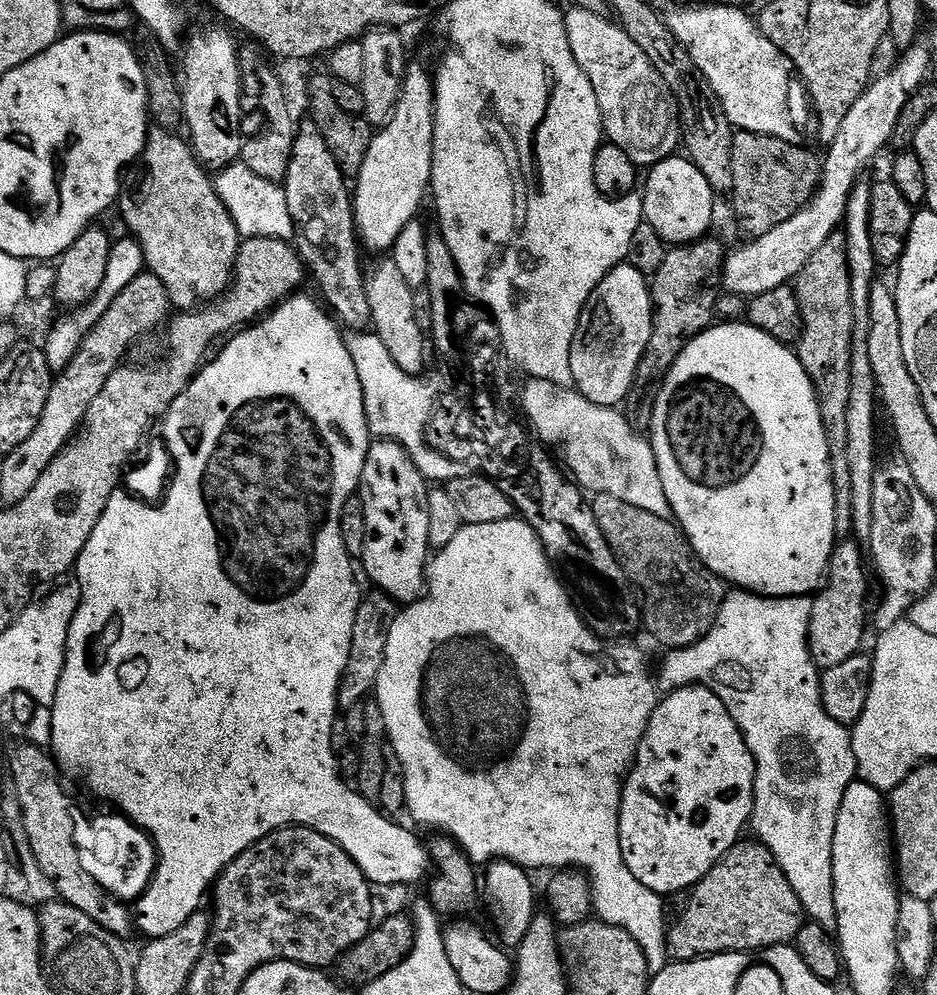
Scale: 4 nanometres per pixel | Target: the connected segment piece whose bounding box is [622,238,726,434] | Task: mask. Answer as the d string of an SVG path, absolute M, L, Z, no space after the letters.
M705 238L696 240L693 244L669 247L664 253L662 266L658 266L656 275L651 277L650 342L646 346L646 354L642 354L642 362L638 362L628 399L622 405L628 423L641 434L647 433L652 427L657 388L670 374L678 354L686 350L686 346L695 336L705 332L716 316L716 297L724 275L726 247L724 248L722 241L712 239Z

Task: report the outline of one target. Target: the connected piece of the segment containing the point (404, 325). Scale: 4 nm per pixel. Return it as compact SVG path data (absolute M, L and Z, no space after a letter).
M380 258L367 273L368 301L372 315L374 334L380 339L380 347L390 350L390 358L398 362L402 370L412 375L419 375L424 366L424 344L426 348L426 332L418 328L414 320L414 289L402 278L395 260Z

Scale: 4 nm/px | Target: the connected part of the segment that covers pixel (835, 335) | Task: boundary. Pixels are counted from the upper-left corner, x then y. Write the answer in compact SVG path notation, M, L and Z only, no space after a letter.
M836 231L833 236L826 238L826 242L822 242L822 246L818 246L818 250L814 250L814 254L806 262L806 266L800 275L794 281L794 291L798 302L800 303L800 317L804 323L804 331L800 333L798 341L798 355L802 366L806 370L806 374L810 378L810 382L816 391L816 401L818 402L818 410L822 414L822 426L826 430L826 442L830 450L830 466L832 467L832 477L834 478L834 490L836 491L836 505L834 506L834 522L836 523L836 535L840 538L848 538L853 535L852 531L852 515L854 514L854 494L852 493L852 483L850 482L850 465L848 462L848 411L850 407L850 386L852 385L852 331L854 330L854 302L850 302L850 270L848 269L848 243L844 237L843 231Z

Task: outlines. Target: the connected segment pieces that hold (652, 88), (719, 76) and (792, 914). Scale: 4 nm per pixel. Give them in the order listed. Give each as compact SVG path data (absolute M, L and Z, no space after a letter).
M575 6L564 12L564 25L568 31L570 50L574 54L574 62L582 66L586 78L594 86L594 94L598 98L598 110L604 123L604 136L622 150L636 163L637 169L648 170L652 165L667 160L681 147L680 105L676 96L668 89L668 83L658 74L658 70L642 54L642 46L626 34L626 30L613 22L608 16L590 14L590 10L582 10Z
M712 2L702 5L701 8L676 8L672 13L667 13L666 19L668 29L690 54L696 71L700 73L711 95L720 103L720 109L726 114L733 129L799 141L800 132L788 113L788 75L793 75L793 66L788 60L788 55L778 50L778 46L774 46L774 42L764 36L759 23L753 17L751 20L748 14L743 8L727 8L718 2Z
M749 839L737 842L691 889L686 914L666 932L668 954L673 961L703 960L705 956L717 956L719 952L759 953L779 944L792 944L800 933L800 927L806 923L803 902L779 868L774 854L766 845Z

